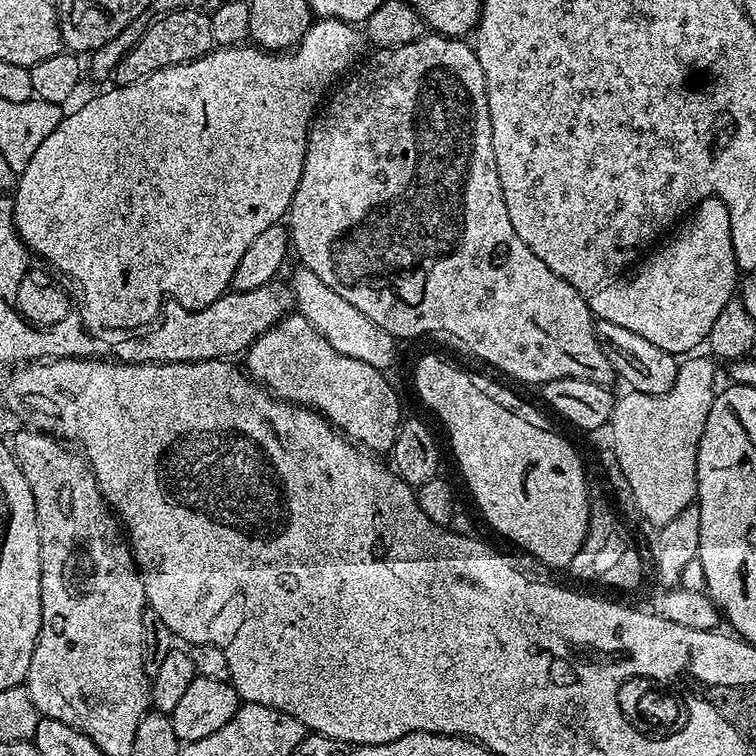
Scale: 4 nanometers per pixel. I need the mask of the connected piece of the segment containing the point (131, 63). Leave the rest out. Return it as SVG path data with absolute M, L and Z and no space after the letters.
M179 8L155 17L156 21L140 33L140 41L118 62L114 73L117 85L133 84L143 76L154 74L163 68L185 64L212 51L211 18L199 8Z

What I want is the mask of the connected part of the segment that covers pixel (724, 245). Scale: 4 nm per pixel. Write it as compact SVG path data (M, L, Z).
M707 196L679 221L672 234L631 268L587 293L586 299L596 320L623 326L667 352L688 354L707 341L714 320L738 288L730 210L718 197Z

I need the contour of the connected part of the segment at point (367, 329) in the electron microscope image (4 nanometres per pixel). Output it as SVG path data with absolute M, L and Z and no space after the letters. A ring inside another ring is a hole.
M296 266L290 287L295 311L304 316L306 322L310 322L310 326L314 326L314 330L318 330L318 334L322 334L322 338L326 338L326 342L338 350L338 354L346 354L346 358L358 358L358 362L366 362L366 366L381 370L388 370L395 362L397 341L392 335L370 322L362 310L354 310L354 306L350 306L342 294L334 294L334 290L330 290L330 286L326 286L326 282L314 274L314 270Z

